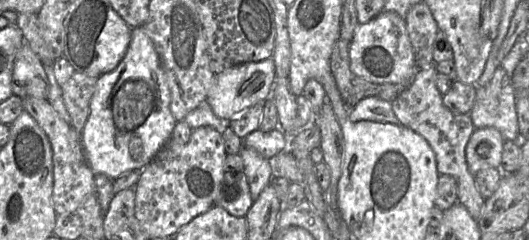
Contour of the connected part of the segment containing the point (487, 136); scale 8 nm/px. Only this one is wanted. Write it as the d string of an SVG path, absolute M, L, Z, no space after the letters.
M494 127L475 129L466 146L466 161L472 175L488 168L500 168L505 139Z

